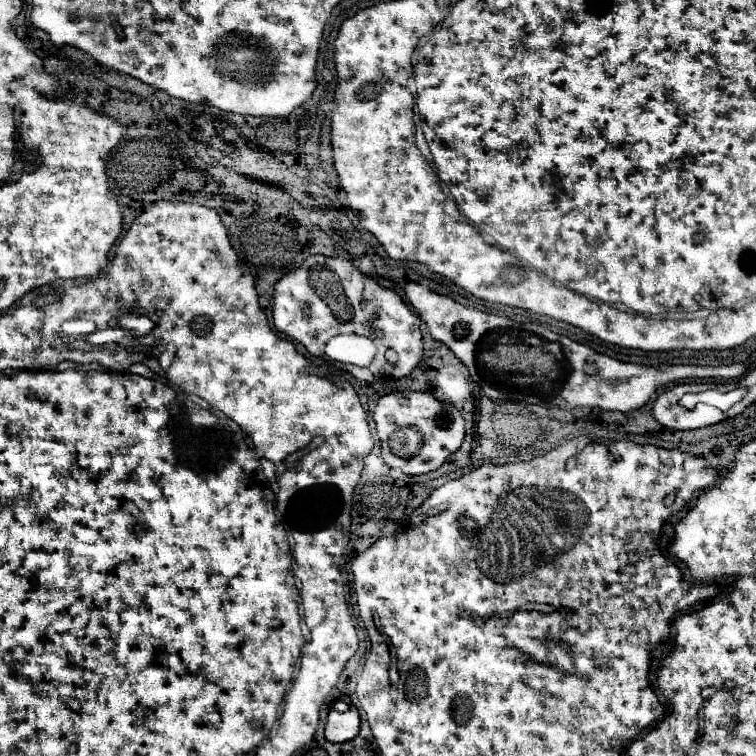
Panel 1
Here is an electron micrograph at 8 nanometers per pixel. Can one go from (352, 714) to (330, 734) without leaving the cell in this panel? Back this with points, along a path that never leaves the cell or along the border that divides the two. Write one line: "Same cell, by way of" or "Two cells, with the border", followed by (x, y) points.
Same cell, by way of (344, 729)

